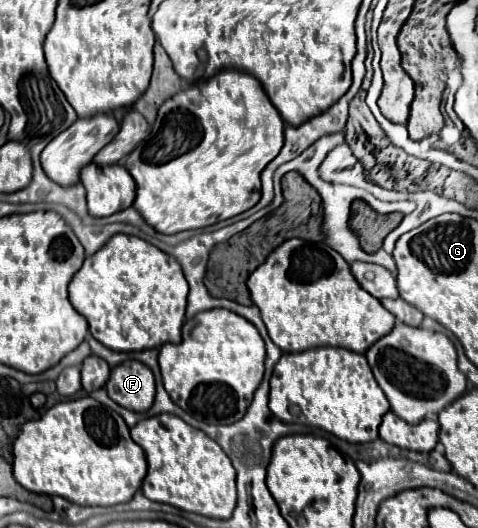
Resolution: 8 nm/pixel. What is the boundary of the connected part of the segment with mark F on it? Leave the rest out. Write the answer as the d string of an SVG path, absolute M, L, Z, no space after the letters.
M127 360L113 368L105 386L113 402L133 412L147 412L155 398L153 372L137 360Z

